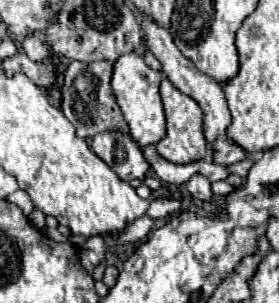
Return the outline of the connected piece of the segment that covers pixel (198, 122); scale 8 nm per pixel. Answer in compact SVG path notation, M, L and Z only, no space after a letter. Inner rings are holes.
M168 78L160 84L160 96L166 112L166 136L156 144L156 150L162 158L174 164L190 164L206 158L206 138L202 130L202 110L200 106L186 94L182 94Z

